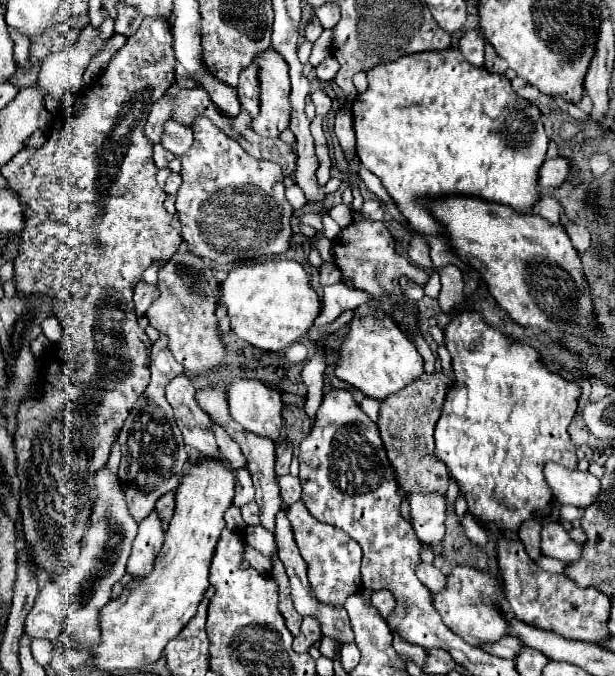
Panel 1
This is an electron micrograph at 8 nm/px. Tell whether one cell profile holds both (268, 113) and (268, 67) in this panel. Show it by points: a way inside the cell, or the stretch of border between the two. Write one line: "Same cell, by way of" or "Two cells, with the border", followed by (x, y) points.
Same cell, by way of (273, 90)

